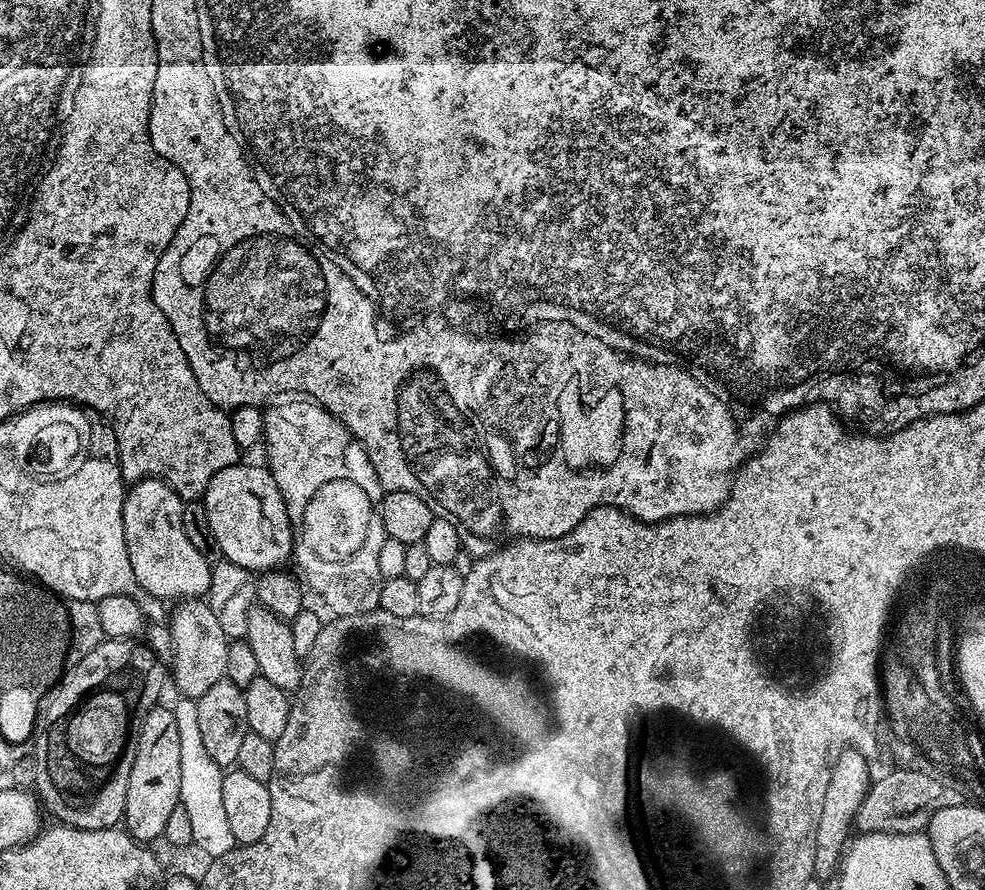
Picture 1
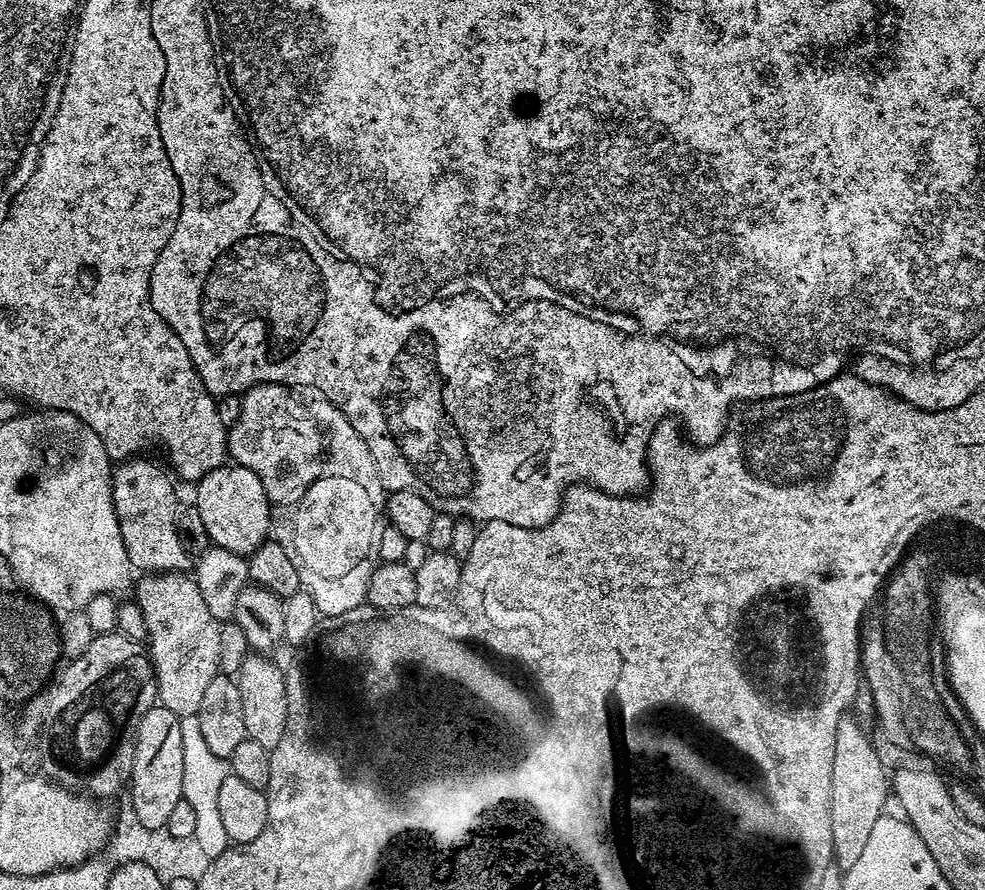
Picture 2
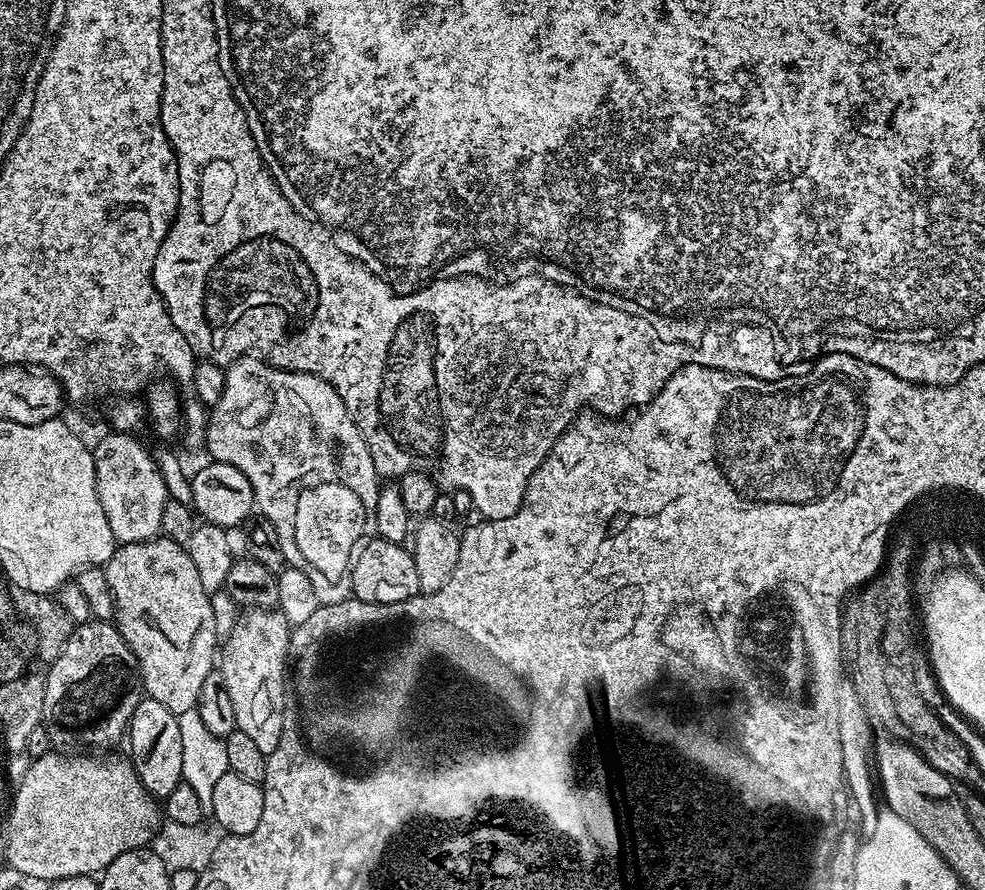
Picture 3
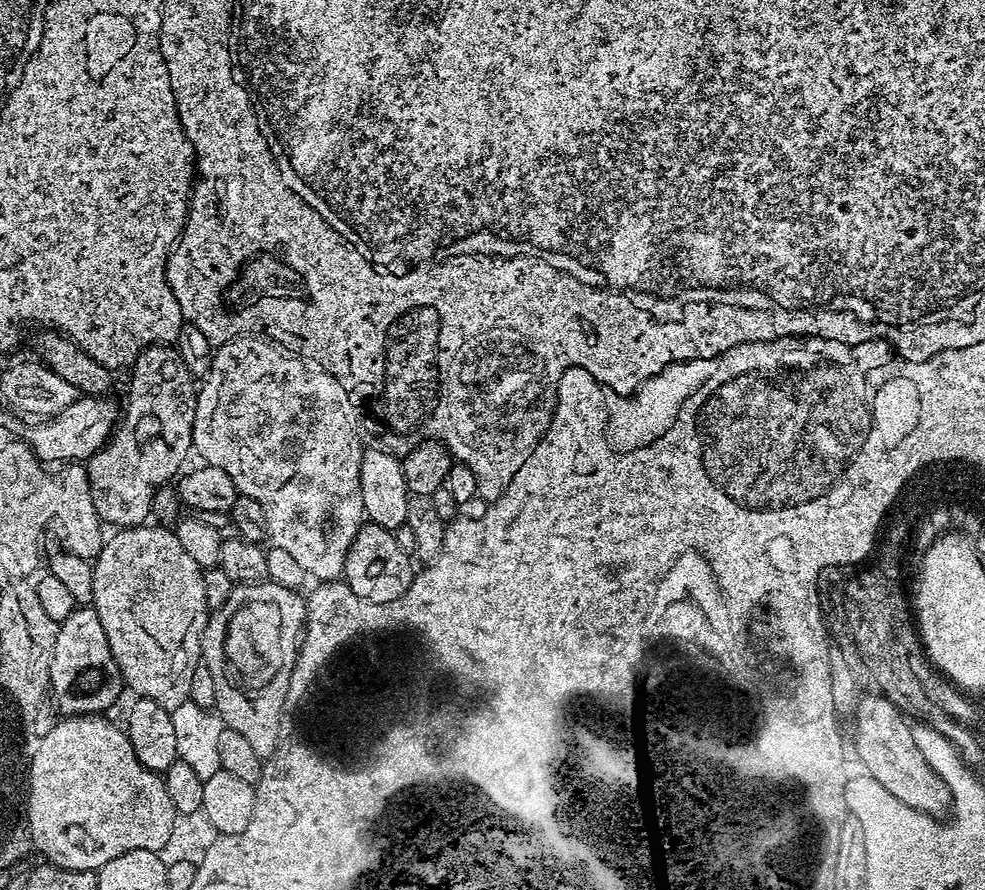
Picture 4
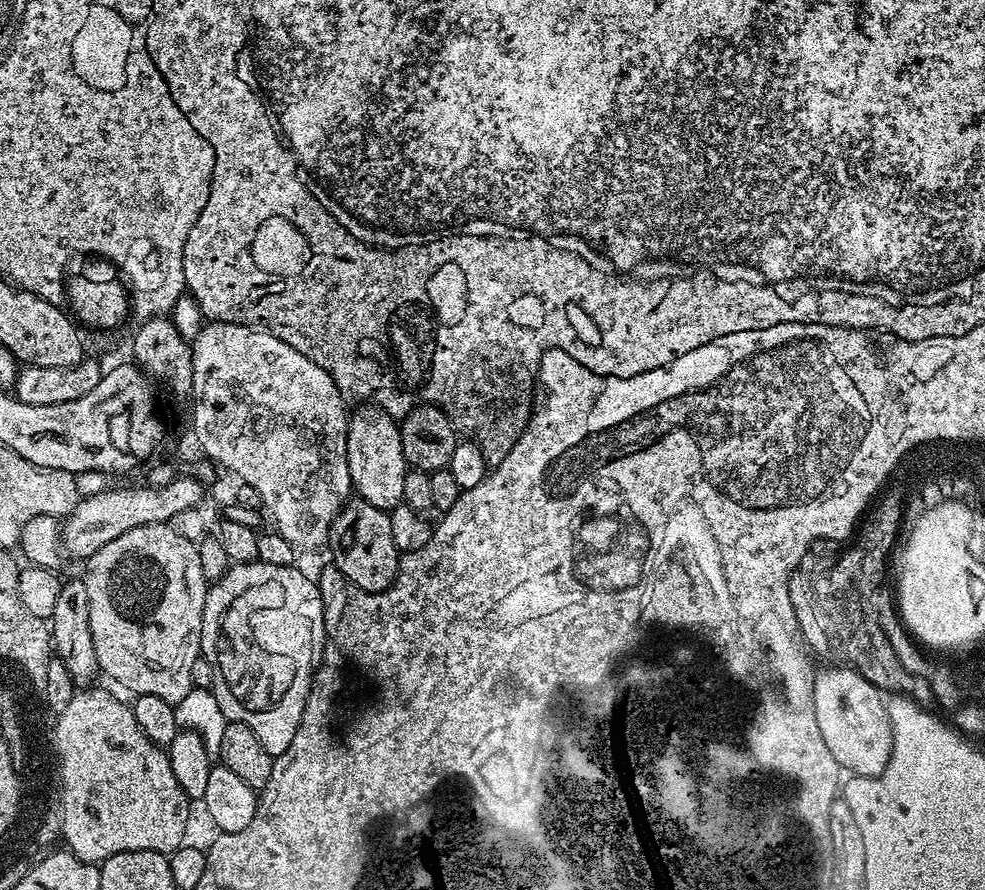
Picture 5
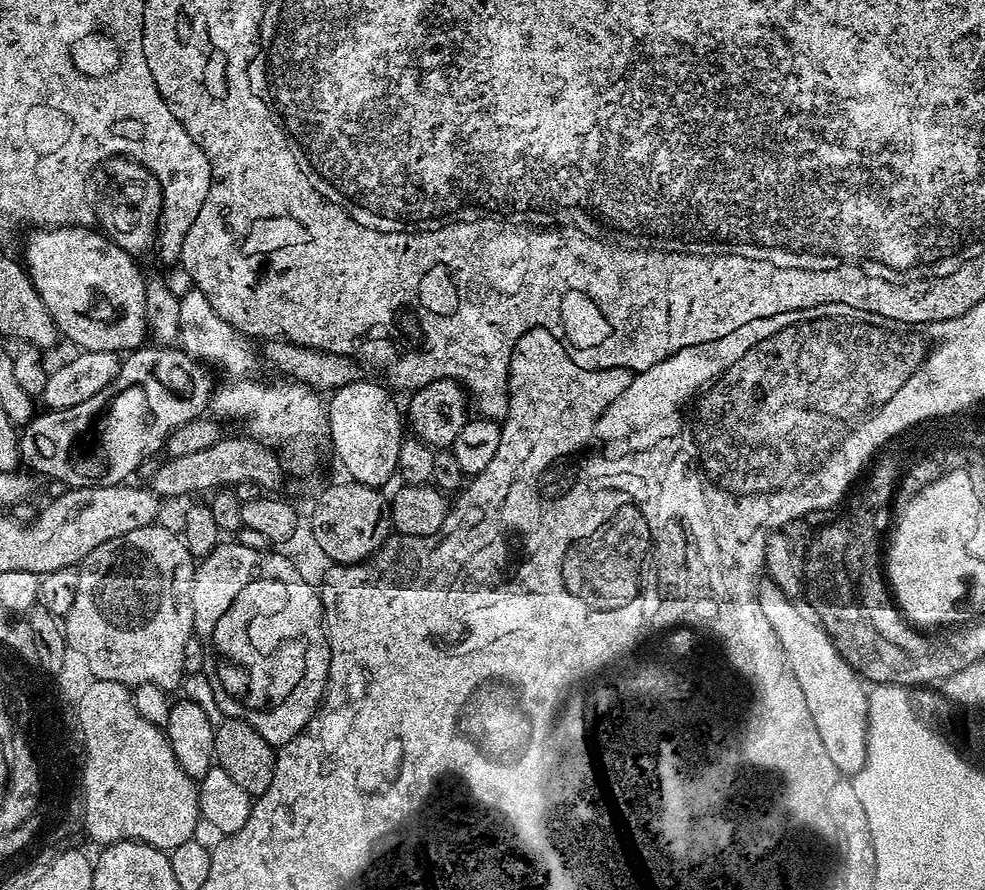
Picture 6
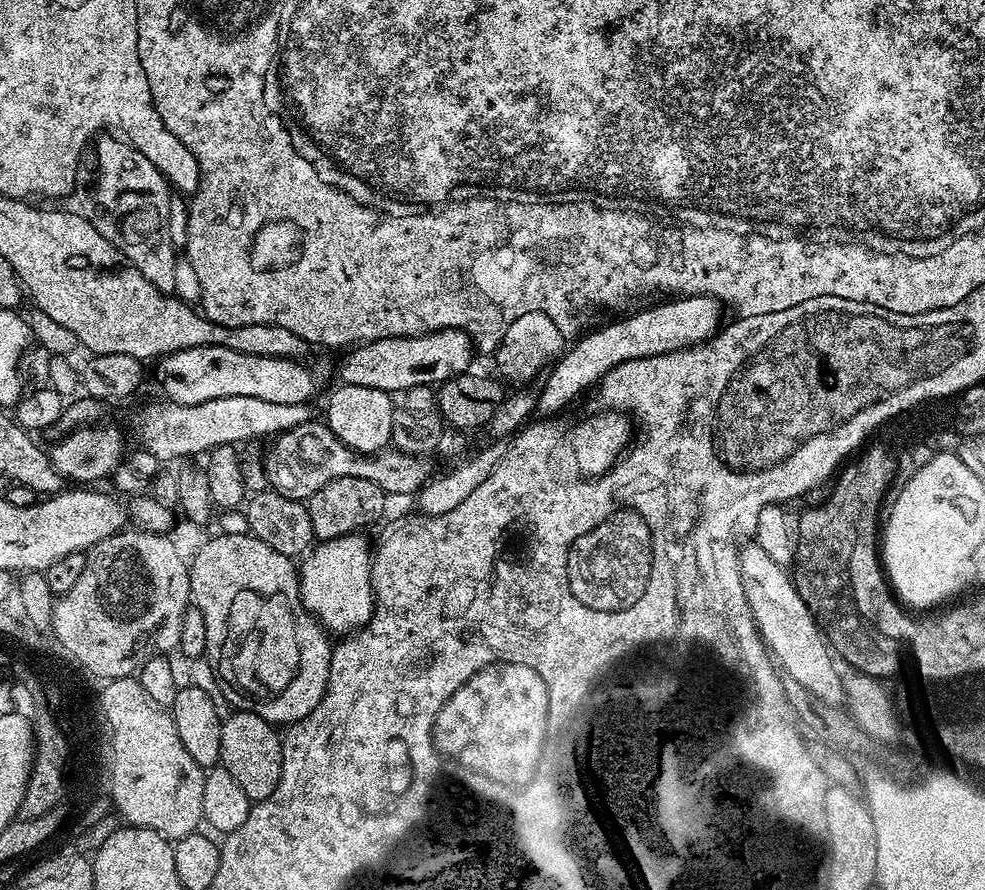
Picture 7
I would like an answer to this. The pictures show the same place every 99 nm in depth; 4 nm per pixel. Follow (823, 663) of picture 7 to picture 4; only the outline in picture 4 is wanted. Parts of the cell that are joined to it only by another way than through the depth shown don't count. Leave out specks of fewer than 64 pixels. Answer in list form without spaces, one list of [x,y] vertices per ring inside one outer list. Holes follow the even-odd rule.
[[[877,695],[877,700],[861,699],[855,705],[856,725],[852,728],[850,744],[856,747],[856,756],[867,775],[874,777],[878,783],[898,802],[906,802],[919,812],[928,816],[943,817],[951,809],[952,795],[942,782],[942,778],[922,758],[918,746],[914,746],[912,724],[899,709],[891,704],[884,695]]]

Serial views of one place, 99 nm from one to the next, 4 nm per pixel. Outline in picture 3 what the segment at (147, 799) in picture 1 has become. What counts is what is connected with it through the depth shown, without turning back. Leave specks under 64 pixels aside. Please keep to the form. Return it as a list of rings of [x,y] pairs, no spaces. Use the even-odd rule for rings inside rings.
[[[142,698],[128,723],[126,745],[132,751],[130,763],[142,786],[151,796],[163,798],[182,782],[182,733],[178,731],[180,717],[174,715],[162,702]]]

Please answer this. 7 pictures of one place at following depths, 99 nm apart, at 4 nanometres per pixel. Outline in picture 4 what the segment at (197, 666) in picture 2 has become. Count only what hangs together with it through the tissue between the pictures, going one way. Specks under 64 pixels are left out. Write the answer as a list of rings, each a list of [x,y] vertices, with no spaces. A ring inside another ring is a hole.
[[[145,522],[113,533],[94,558],[91,607],[102,622],[102,630],[106,630],[110,654],[114,654],[114,662],[118,662],[125,685],[133,688],[137,697],[158,702],[169,710],[177,708],[189,700],[194,668],[202,662],[200,647],[210,615],[203,589],[204,573],[198,562],[186,554],[171,527]]]

